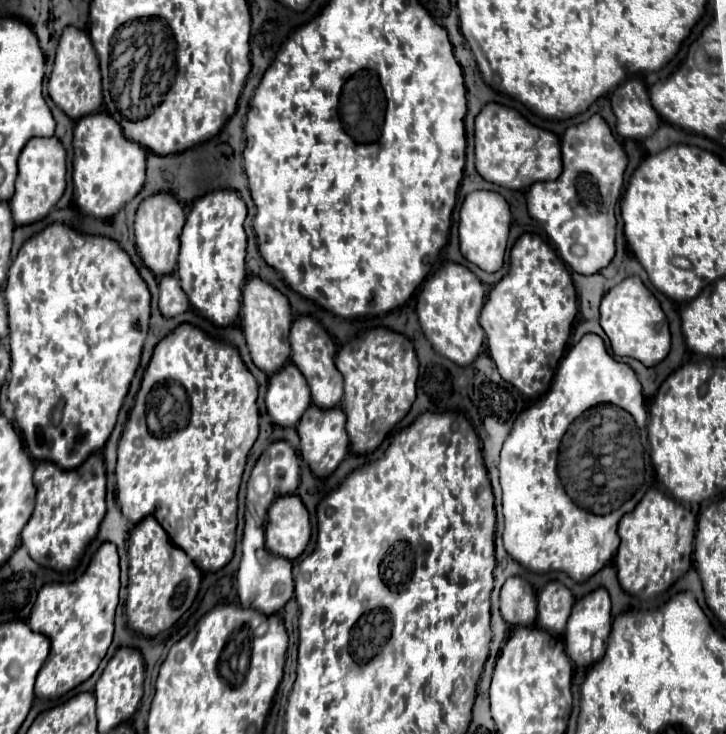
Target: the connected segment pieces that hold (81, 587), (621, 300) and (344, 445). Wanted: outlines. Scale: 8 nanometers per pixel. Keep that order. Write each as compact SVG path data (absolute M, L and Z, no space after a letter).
M104 541L90 559L86 571L74 581L46 583L38 591L28 625L50 639L50 655L36 677L36 695L56 699L86 681L104 659L114 631L114 611L120 591L120 567L116 545Z
M638 275L626 277L622 283L614 285L600 303L600 325L610 339L612 351L620 357L634 357L646 367L660 363L670 351L670 329L668 319L654 299L654 295L644 287Z
M310 405L302 415L300 423L296 425L296 431L300 435L300 455L318 477L330 475L348 453L348 435L344 423L346 423L346 415L342 413L340 407L322 409L318 405Z

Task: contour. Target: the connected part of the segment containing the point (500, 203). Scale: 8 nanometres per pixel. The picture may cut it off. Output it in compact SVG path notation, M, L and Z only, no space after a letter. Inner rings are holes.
M478 189L478 191L468 193L462 203L462 209L460 209L460 225L458 225L462 255L470 263L478 265L480 269L484 269L488 273L498 271L502 267L502 259L504 259L510 221L512 221L510 207L500 193L486 191L486 189Z

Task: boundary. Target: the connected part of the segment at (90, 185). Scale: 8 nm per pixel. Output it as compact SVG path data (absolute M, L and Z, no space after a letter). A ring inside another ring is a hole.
M90 113L76 121L74 127L74 201L82 213L110 219L122 209L144 185L146 149L124 135L124 129L108 113Z

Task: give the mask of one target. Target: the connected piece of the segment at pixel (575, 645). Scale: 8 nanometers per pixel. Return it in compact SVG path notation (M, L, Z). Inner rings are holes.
M604 587L594 589L592 593L580 597L574 603L572 613L568 617L568 623L566 623L564 643L566 643L568 657L576 665L588 667L588 665L594 665L596 661L602 659L602 655L606 651L606 637L610 633L610 621L612 621L612 615L610 615L610 597L608 597L608 591Z

